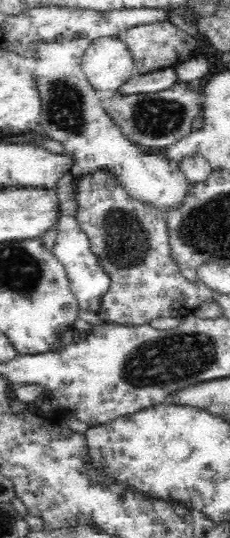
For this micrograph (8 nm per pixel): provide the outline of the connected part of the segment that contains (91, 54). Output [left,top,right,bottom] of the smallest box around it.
[82,37,135,91]

